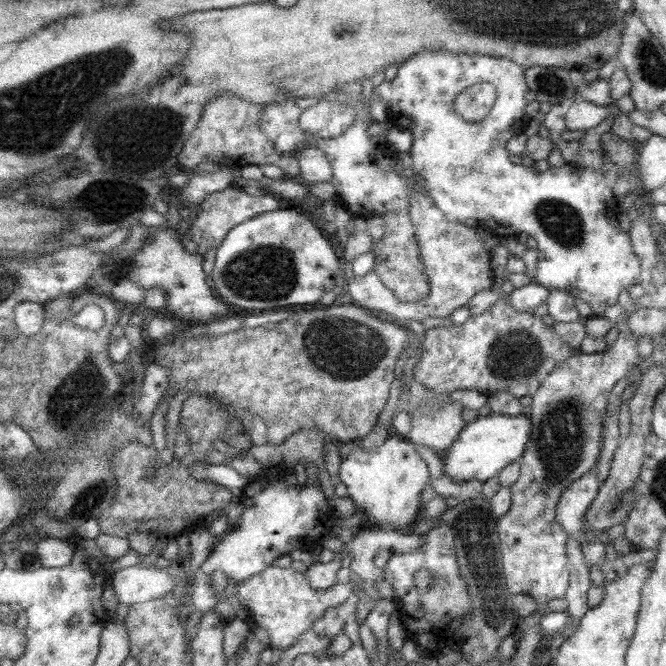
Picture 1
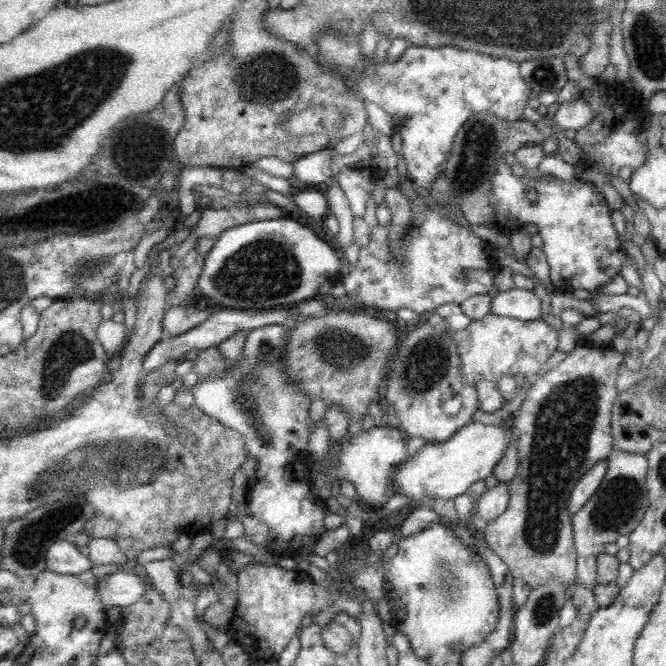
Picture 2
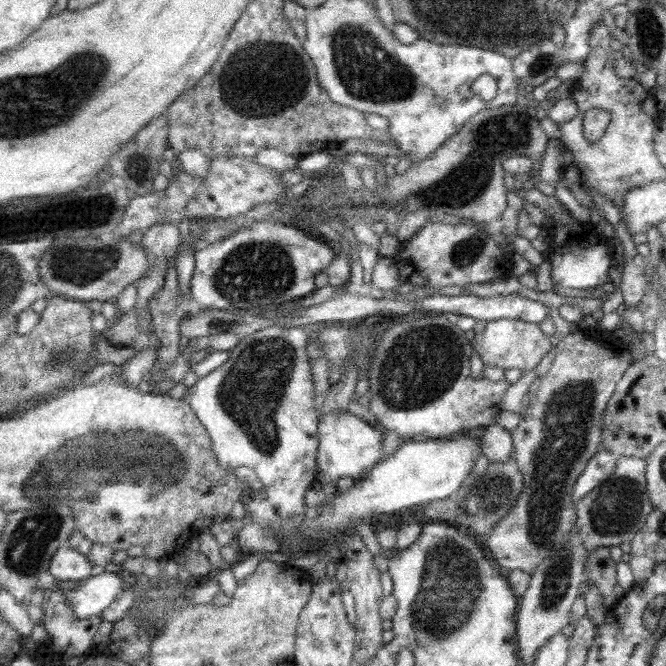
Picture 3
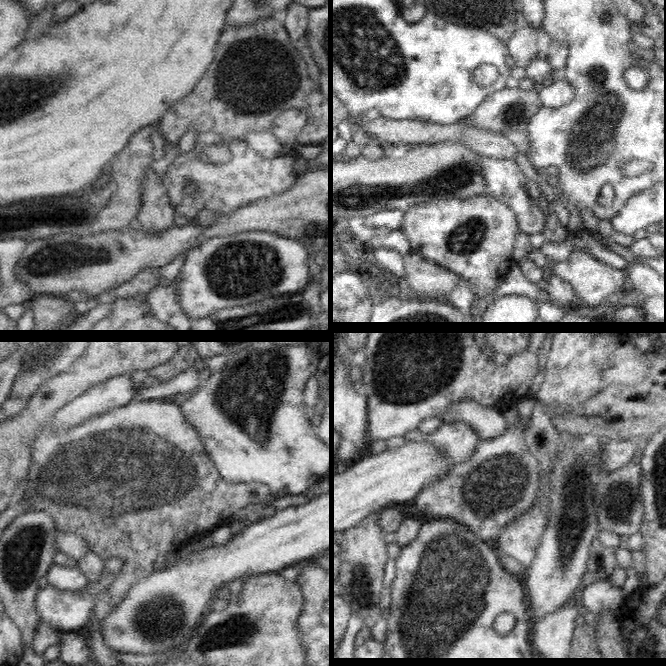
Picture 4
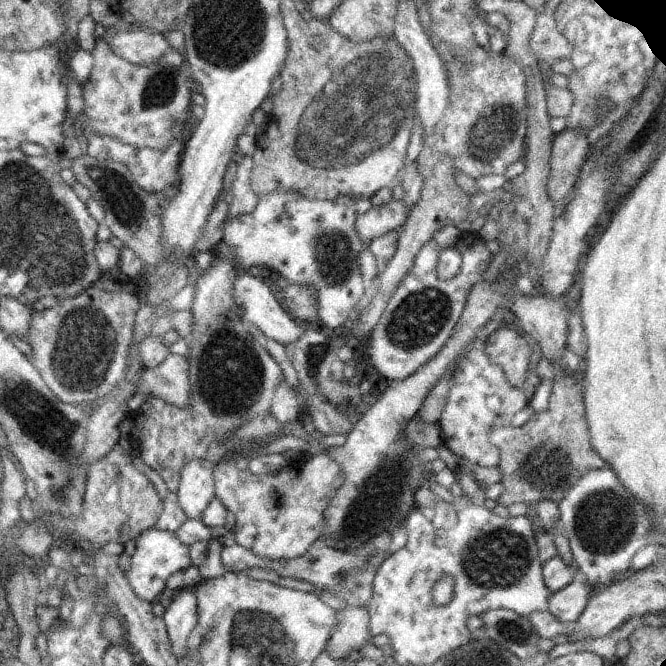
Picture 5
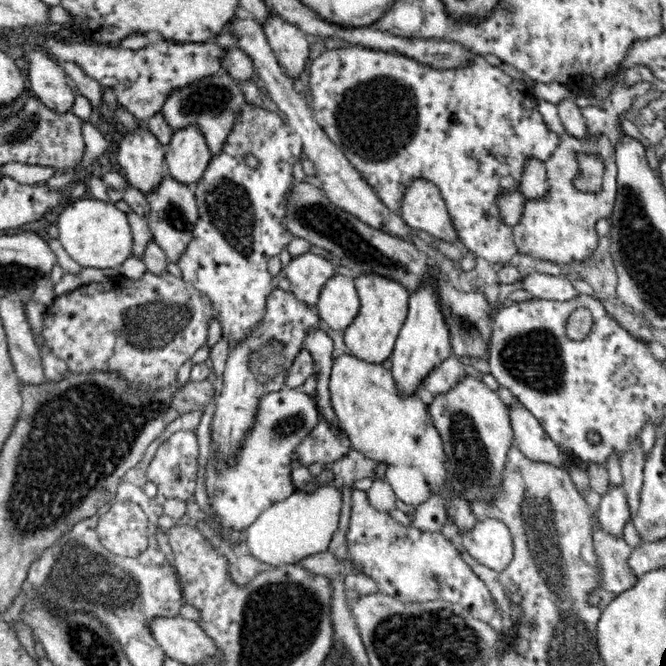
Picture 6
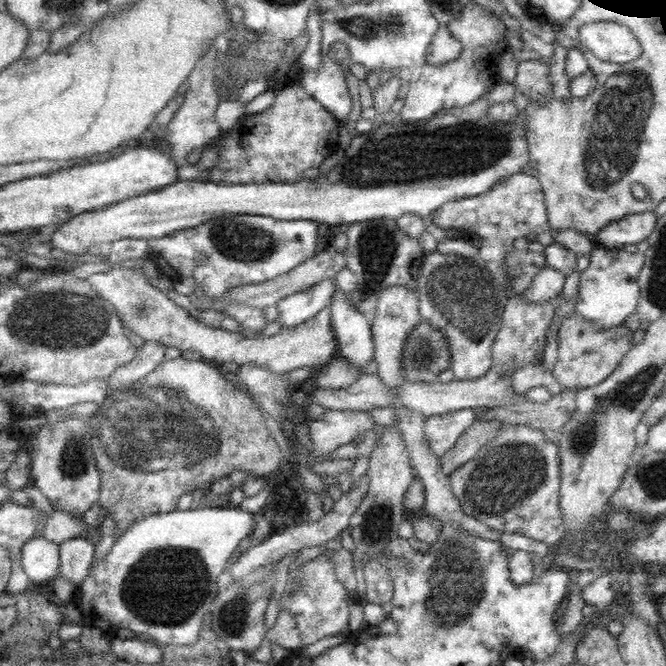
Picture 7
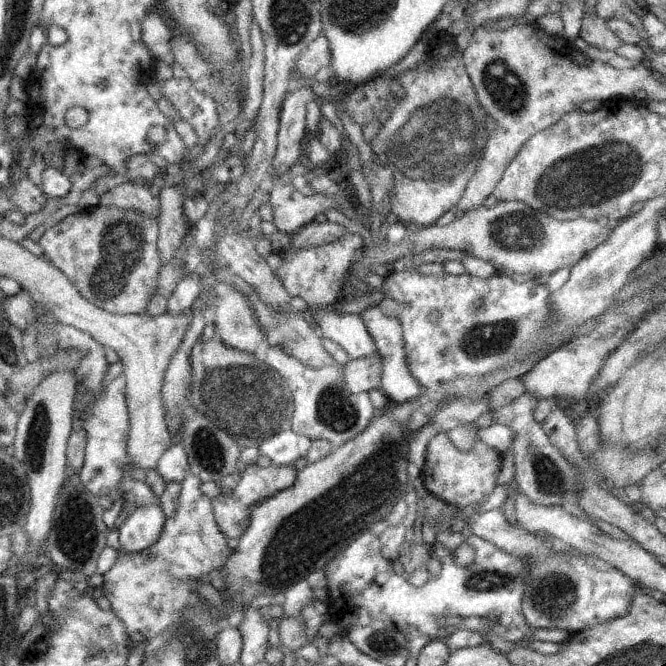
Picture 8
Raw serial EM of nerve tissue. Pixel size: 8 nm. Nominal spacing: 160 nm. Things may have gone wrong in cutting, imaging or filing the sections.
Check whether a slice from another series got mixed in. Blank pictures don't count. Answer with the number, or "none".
6

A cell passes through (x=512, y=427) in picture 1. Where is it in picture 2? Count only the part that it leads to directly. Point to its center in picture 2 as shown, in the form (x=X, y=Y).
(x=445, y=470)

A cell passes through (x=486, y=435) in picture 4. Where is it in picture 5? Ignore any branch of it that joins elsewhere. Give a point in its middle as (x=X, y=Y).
(x=168, y=381)

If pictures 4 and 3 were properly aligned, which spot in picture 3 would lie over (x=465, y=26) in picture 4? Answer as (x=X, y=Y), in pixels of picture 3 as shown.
(x=467, y=37)

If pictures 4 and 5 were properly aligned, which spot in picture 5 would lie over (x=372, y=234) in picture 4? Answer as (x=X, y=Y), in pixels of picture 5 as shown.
(x=347, y=434)

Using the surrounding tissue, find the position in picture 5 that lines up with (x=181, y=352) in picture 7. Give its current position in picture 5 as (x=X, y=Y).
(x=392, y=190)

